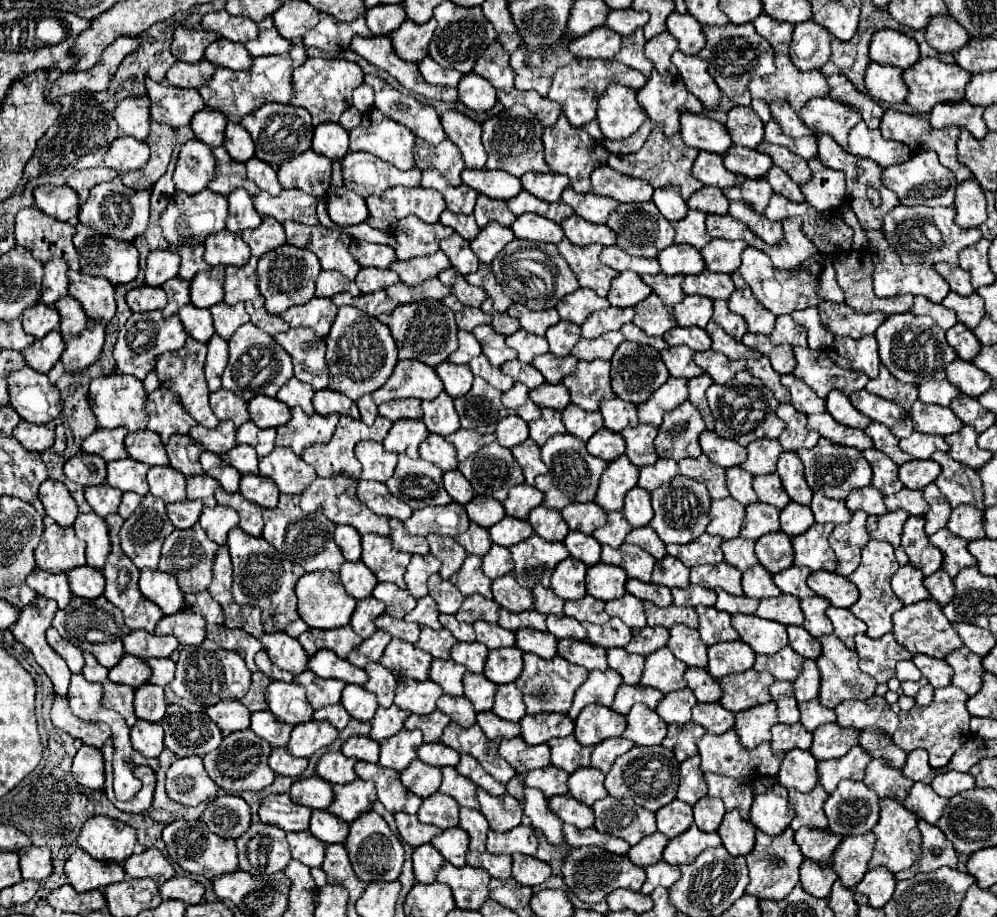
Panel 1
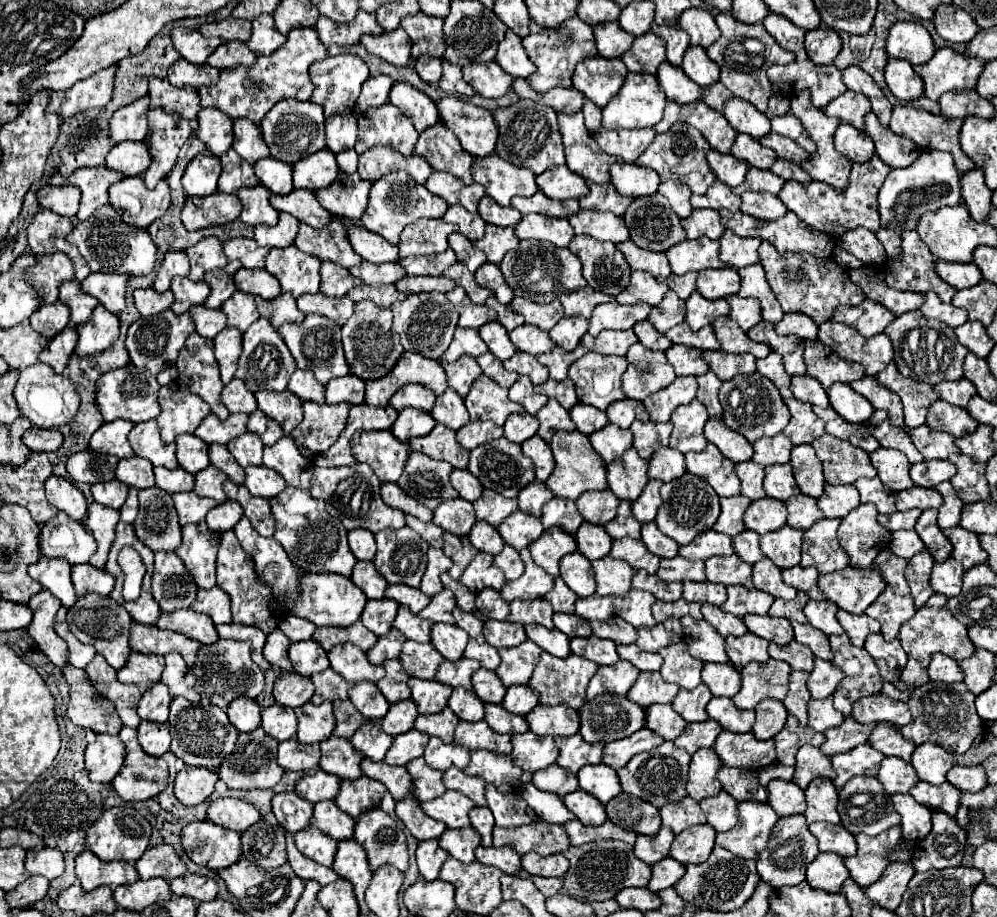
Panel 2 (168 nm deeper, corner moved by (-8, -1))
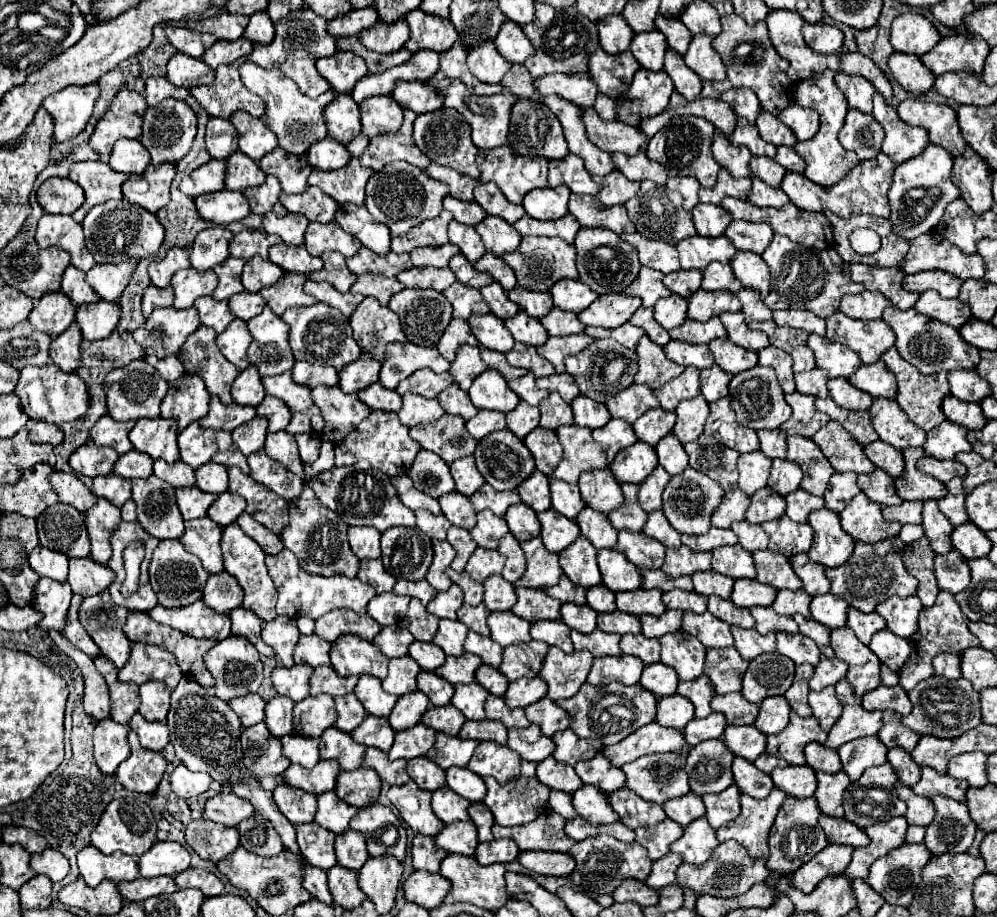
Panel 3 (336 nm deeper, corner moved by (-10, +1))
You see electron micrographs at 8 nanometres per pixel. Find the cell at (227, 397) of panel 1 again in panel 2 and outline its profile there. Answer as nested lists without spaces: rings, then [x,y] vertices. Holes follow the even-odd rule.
[[[234,378],[228,386],[222,390],[222,402],[230,412],[254,412],[256,410],[256,398],[254,394],[246,388],[246,384],[238,378]]]

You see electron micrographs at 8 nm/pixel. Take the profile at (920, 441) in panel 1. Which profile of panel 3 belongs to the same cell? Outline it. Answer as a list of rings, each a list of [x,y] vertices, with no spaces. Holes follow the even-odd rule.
[[[944,420],[940,426],[926,432],[924,452],[938,460],[952,460],[958,452],[970,452],[972,446],[966,440],[966,428]]]

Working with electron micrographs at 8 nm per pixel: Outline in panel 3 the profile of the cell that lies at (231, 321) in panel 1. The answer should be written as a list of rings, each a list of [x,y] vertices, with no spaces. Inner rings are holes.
[[[240,292],[240,294],[236,294],[236,296],[232,296],[230,298],[230,302],[228,302],[228,306],[230,306],[230,312],[236,316],[236,318],[240,318],[240,320],[250,320],[250,318],[254,318],[256,314],[260,314],[262,312],[262,308],[264,308],[264,298],[260,296],[260,294],[252,294],[252,292]]]

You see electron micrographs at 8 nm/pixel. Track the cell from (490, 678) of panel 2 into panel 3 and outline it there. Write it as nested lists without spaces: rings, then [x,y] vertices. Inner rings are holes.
[[[482,664],[476,670],[476,680],[478,680],[478,684],[482,684],[494,696],[504,696],[506,694],[508,680],[498,672],[498,668],[492,668],[492,666]]]

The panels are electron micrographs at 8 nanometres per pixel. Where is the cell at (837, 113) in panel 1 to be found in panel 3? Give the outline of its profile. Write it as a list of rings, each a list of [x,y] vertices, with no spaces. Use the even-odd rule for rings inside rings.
[[[836,74],[834,76],[838,90],[842,90],[846,102],[850,108],[856,108],[864,114],[872,114],[872,96],[874,96],[874,86],[862,78],[862,76],[848,76],[848,74]]]

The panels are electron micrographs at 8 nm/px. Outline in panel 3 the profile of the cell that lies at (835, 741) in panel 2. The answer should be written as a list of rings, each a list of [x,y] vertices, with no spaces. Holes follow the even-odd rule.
[[[840,680],[836,684],[836,696],[844,706],[844,712],[828,732],[828,740],[824,744],[826,748],[836,750],[850,740],[878,734],[882,728],[882,712],[866,712],[862,708],[862,698],[852,694],[846,680]]]

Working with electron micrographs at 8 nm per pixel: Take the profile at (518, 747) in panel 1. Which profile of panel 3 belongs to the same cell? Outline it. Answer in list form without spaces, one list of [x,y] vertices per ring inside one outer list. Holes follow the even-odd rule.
[[[530,724],[528,728],[512,728],[508,730],[508,748],[516,750],[522,760],[530,762],[542,762],[554,752],[552,738],[544,736],[536,724]]]

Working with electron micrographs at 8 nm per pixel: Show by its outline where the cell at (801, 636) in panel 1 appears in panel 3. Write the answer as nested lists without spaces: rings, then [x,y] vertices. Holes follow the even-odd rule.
[[[794,616],[794,620],[798,622],[800,626],[800,634],[812,638],[816,642],[816,646],[820,648],[820,652],[826,656],[826,658],[832,658],[834,656],[834,650],[830,648],[830,628],[826,628],[824,624],[816,622],[816,620],[808,620],[804,616]]]

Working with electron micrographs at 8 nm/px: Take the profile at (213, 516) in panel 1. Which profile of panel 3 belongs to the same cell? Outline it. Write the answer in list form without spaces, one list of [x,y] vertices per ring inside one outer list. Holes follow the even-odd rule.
[[[224,492],[220,494],[212,506],[208,508],[208,516],[212,520],[216,520],[216,524],[220,526],[228,526],[232,522],[236,522],[236,518],[246,510],[246,502],[244,498],[240,498],[238,494],[230,494],[230,492]]]

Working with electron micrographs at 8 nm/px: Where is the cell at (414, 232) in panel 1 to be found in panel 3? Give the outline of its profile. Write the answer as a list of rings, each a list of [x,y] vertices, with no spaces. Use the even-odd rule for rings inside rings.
[[[444,210],[438,218],[420,222],[408,234],[392,238],[392,252],[404,254],[404,252],[410,252],[418,246],[444,246],[448,242],[446,228],[448,228],[450,220],[452,220],[452,214],[448,214]]]

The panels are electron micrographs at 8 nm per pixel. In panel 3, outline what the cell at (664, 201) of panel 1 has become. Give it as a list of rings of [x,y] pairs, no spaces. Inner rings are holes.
[[[668,178],[666,182],[668,190],[680,192],[684,198],[684,210],[692,210],[698,204],[698,188],[700,184],[696,182],[696,178]]]

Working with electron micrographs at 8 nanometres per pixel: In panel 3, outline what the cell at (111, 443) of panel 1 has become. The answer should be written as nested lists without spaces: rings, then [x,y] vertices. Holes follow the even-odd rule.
[[[110,416],[100,418],[92,428],[90,428],[90,440],[96,446],[108,446],[114,448],[118,454],[130,452],[132,444],[128,440],[128,432],[134,428],[134,422],[118,422]]]

